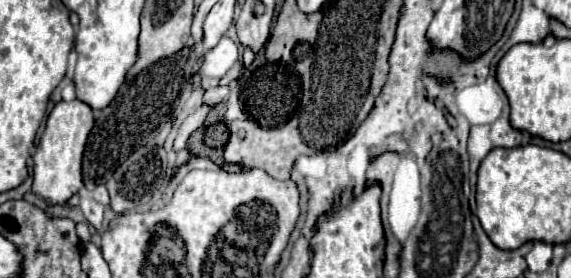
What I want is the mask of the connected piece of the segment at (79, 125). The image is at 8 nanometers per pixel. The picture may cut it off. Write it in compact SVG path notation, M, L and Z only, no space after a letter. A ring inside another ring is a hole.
M80 100L58 102L48 116L46 130L36 146L32 192L40 196L48 206L66 204L82 188L82 154L86 138L94 126L94 116L90 106Z

